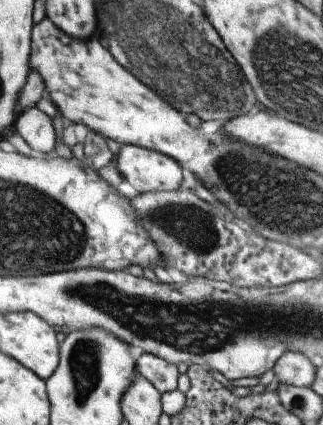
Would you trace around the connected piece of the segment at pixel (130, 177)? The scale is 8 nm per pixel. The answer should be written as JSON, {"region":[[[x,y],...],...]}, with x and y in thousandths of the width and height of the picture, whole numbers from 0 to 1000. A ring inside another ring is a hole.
{"region":[[[375,339],[353,379],[368,409],[427,456],[548,447],[560,433],[567,398],[517,362],[412,339]]]}

